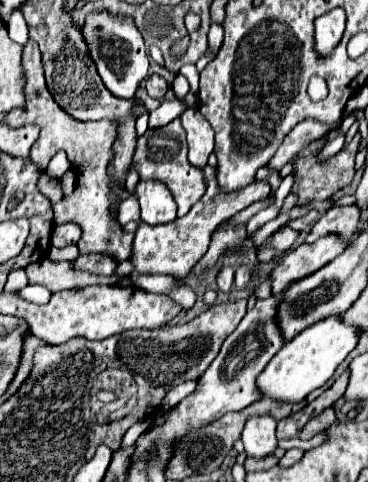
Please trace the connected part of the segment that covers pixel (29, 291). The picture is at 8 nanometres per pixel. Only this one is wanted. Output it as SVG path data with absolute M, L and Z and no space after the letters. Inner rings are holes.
M29 284L29 286L25 286L23 290L19 290L17 296L25 298L25 300L31 300L31 302L35 302L35 304L45 304L45 302L49 302L51 292L45 290L43 286L31 286L31 284Z

